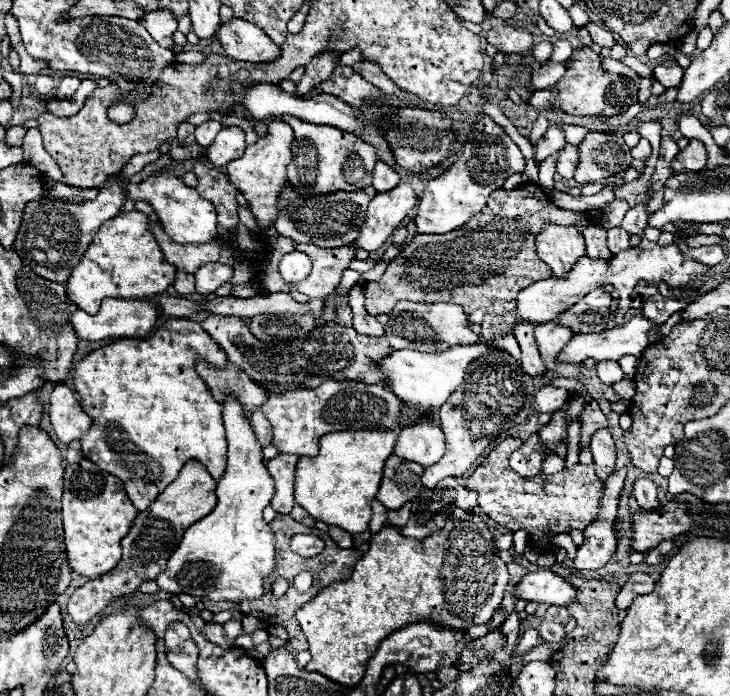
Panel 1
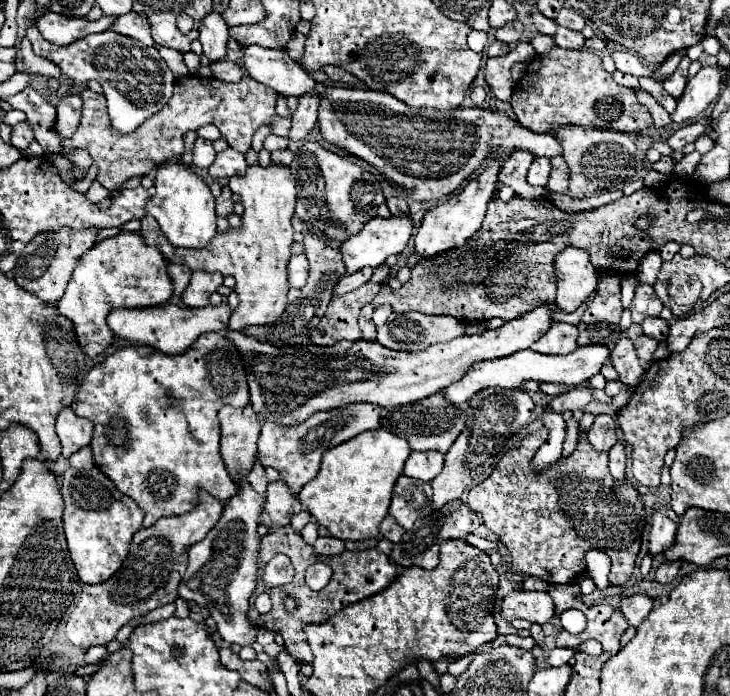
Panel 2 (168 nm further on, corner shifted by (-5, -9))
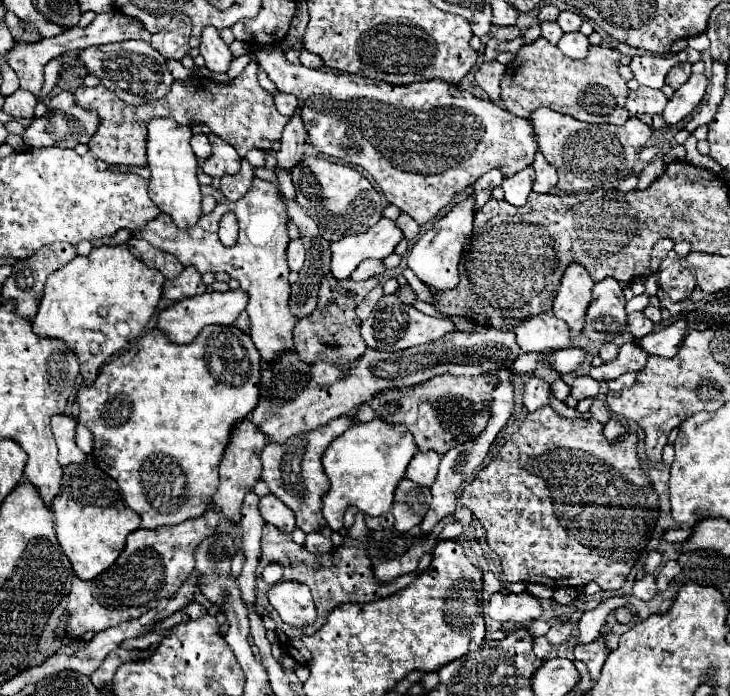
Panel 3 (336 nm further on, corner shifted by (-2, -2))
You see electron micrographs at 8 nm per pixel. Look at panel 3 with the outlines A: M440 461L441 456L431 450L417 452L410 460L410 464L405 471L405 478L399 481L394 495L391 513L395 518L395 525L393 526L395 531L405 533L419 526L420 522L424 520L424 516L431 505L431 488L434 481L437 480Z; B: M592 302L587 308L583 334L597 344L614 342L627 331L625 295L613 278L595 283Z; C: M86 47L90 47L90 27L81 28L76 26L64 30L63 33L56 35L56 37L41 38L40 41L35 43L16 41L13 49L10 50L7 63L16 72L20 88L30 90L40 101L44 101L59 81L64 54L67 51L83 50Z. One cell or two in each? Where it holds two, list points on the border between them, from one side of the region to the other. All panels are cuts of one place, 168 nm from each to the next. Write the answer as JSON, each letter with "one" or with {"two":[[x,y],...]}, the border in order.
{"A":{"two":[[405,478],[407,477],[415,484],[430,488]]},"B":"one","C":{"two":[[63,54],[52,58],[43,67],[43,83],[38,96]]}}

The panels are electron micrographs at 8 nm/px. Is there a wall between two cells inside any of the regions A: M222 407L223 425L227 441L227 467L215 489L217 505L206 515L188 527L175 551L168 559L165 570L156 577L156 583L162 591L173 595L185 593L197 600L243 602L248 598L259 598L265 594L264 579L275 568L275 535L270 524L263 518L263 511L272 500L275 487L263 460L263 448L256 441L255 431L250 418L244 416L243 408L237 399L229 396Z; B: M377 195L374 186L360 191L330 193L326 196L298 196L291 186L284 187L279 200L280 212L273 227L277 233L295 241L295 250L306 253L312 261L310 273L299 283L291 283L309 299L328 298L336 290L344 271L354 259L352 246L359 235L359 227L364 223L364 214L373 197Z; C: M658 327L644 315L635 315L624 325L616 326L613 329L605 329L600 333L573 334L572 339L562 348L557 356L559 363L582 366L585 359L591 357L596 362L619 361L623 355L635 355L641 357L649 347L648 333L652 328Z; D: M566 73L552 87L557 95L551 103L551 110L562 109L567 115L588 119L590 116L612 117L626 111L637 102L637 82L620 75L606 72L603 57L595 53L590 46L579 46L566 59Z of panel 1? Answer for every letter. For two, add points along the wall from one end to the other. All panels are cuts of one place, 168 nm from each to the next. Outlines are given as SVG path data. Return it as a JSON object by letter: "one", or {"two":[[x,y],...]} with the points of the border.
{"A":"one","B":{"two":[[295,243],[307,242],[329,248],[342,245],[350,246]]},"C":"one","D":"one"}

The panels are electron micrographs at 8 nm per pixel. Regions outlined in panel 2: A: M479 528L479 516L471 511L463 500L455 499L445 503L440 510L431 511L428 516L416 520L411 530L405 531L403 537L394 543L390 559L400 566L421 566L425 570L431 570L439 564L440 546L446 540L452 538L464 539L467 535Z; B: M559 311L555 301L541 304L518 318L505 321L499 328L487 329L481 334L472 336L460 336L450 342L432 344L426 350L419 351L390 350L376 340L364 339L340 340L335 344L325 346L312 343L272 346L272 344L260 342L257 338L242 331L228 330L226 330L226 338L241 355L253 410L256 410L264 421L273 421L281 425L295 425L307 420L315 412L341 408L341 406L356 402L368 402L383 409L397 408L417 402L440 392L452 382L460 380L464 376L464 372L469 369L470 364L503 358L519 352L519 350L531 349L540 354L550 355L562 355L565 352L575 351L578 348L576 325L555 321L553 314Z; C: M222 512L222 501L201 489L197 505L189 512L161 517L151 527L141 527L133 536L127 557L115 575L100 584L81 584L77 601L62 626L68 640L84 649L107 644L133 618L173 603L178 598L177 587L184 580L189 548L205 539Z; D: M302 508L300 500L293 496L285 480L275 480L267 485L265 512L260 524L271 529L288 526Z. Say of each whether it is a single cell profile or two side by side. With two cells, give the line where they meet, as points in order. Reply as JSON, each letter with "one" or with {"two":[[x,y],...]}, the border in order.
{"A":"one","B":{"two":[[555,321],[542,334],[530,348]]},"C":"one","D":"one"}

